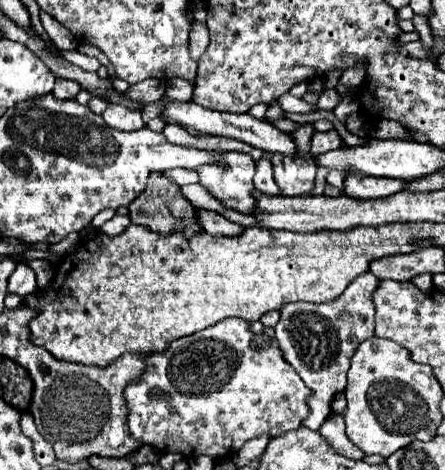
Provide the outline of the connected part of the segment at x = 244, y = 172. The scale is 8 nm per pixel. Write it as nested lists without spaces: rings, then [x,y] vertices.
[[[211,152],[215,158],[227,162],[227,166],[201,166],[197,168],[199,182],[225,206],[239,210],[243,214],[253,212],[255,198],[251,196],[253,190],[253,174],[255,174],[255,160],[241,152]]]

